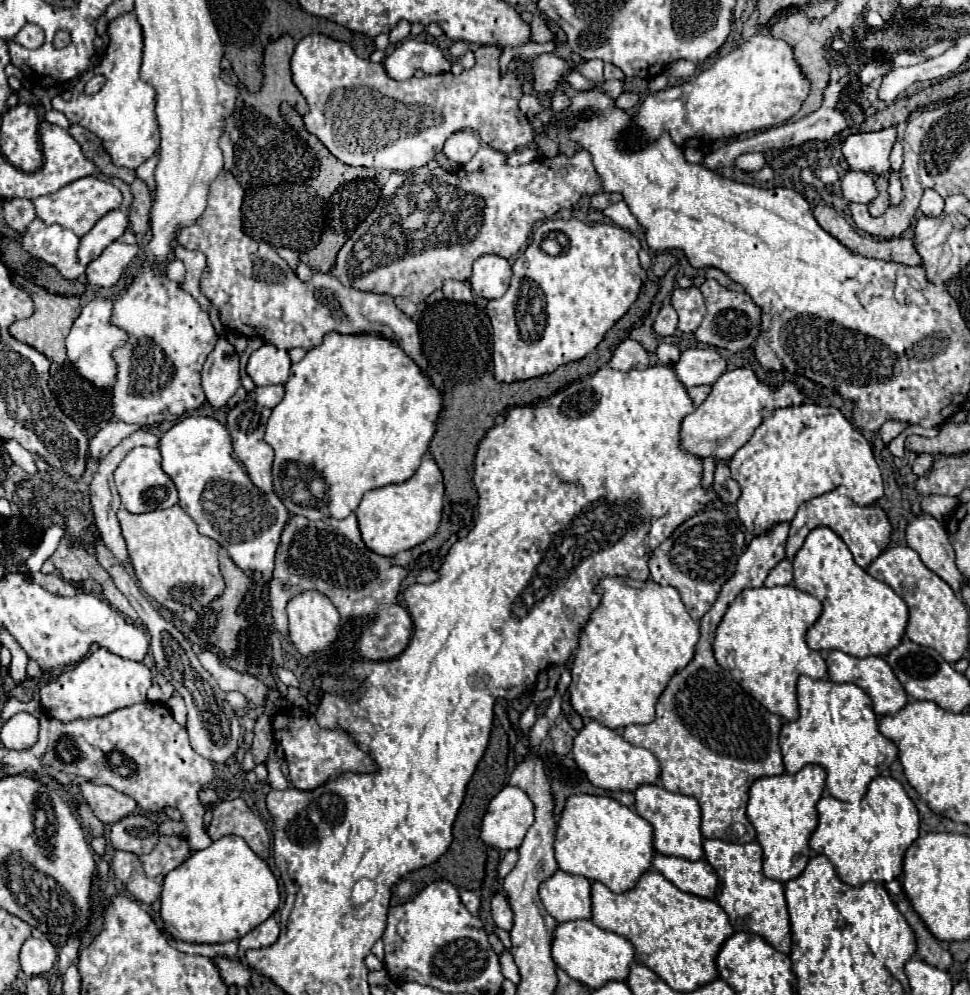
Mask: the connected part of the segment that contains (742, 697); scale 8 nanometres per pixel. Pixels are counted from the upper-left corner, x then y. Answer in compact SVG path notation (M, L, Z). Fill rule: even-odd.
M788 522L776 524L768 534L756 536L748 544L746 552L738 558L736 572L722 586L708 614L702 616L696 656L670 680L662 692L656 704L656 718L644 726L626 726L622 734L632 746L642 746L658 758L662 768L660 780L668 792L680 792L698 800L704 838L718 838L738 844L754 842L756 830L746 816L750 786L762 776L780 776L786 772L778 746L778 734L784 720L760 706L734 682L728 670L718 666L712 654L712 642L720 620L736 596L742 590L760 588L770 570L784 560L788 526ZM734 824L742 824L746 832L742 836L732 836Z

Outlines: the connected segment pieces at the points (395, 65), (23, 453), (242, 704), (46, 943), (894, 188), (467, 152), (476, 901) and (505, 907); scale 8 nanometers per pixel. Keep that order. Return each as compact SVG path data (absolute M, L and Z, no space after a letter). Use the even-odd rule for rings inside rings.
M414 38L398 44L398 48L386 56L382 64L388 76L394 80L408 80L416 70L422 70L424 74L450 72L450 62L436 42L418 42Z
M4 440L4 450L12 456L14 464L18 464L18 466L20 466L22 470L26 470L30 476L38 474L38 466L36 466L32 454L30 454L26 448L22 448L16 440Z
M228 692L226 700L228 700L228 704L232 706L234 712L242 712L246 708L246 704L248 704L248 700L240 692Z
M28 938L20 950L20 966L26 976L40 976L54 968L56 948L48 938Z
M890 172L890 186L888 186L888 194L890 194L890 202L892 202L892 204L900 204L902 188L900 188L900 176L898 176L898 172Z
M462 130L462 132L456 132L452 134L446 144L444 144L444 154L452 160L452 162L458 162L458 164L466 164L472 160L472 156L476 154L480 146L480 140L478 136L472 132L472 130Z
M460 890L460 898L462 898L464 906L468 908L468 912L478 914L478 908L480 908L480 898L478 898L472 890Z
M496 894L492 898L492 918L494 918L498 928L504 928L504 930L512 928L514 912L512 912L510 902L508 902L508 898L504 894Z

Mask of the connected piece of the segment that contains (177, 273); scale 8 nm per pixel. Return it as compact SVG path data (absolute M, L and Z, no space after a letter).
M170 258L168 264L166 264L166 274L168 274L170 280L174 280L174 282L180 284L184 280L184 274L186 274L184 264L178 258Z

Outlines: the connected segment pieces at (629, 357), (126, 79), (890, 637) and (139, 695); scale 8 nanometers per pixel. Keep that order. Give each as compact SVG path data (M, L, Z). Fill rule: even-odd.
M624 340L616 346L612 360L608 362L614 370L646 370L650 366L648 360L648 352L642 348L642 344L638 344L636 340Z
M130 12L130 14L124 14L124 16L116 18L116 20L112 20L110 26L108 26L108 34L110 34L110 42L108 42L106 54L102 56L100 64L92 72L82 74L78 84L72 88L72 100L70 102L64 102L60 96L56 96L56 98L52 98L52 108L60 110L72 124L80 124L82 128L86 128L92 134L96 134L102 140L102 146L108 152L112 164L134 170L140 164L144 164L158 150L160 130L158 130L156 112L154 112L156 90L152 86L148 86L146 82L142 82L140 74L138 74L140 72L140 64L142 64L142 30L140 30L140 24L136 22L136 16ZM98 74L102 74L106 78L104 86L96 94L86 94L84 92L86 82L92 76L98 76Z
M814 528L792 560L794 586L822 602L822 614L806 632L812 650L840 650L854 658L886 656L896 648L908 624L906 602L884 582L854 564L848 546L830 528Z
M98 648L96 652L62 672L58 678L44 684L40 688L40 702L48 716L58 718L62 722L86 716L106 716L114 710L144 702L150 684L152 674L144 664L124 660L104 648Z

